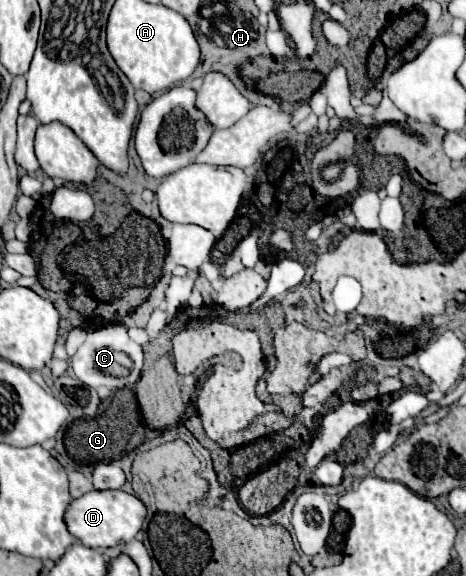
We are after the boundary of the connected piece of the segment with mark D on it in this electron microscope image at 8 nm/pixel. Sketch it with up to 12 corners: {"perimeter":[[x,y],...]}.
{"perimeter":[[92,490],[66,510],[68,530],[90,548],[134,540],[144,502]]}

